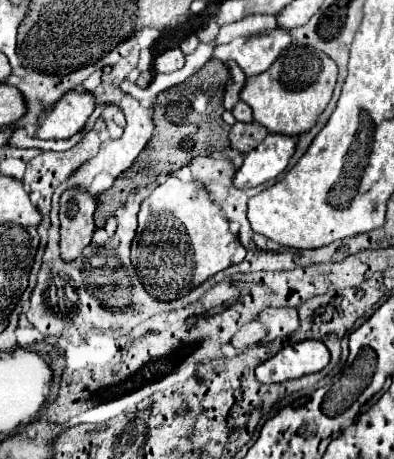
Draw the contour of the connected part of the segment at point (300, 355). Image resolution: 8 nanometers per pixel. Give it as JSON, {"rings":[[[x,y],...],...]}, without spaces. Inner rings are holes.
{"rings":[[[302,341],[284,347],[268,361],[260,363],[254,371],[256,381],[264,385],[284,383],[290,379],[298,379],[310,373],[322,371],[330,361],[330,353],[322,341]]]}

